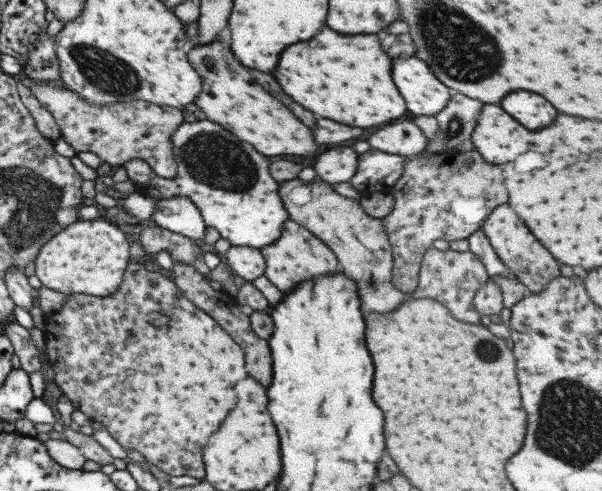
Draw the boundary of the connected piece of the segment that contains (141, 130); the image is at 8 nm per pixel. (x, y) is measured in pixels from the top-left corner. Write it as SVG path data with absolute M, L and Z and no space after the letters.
M34 81L30 89L42 106L53 114L61 137L78 153L94 152L116 169L124 168L129 160L142 159L159 177L171 179L177 175L171 137L185 121L181 109L146 101L94 104L55 82Z

